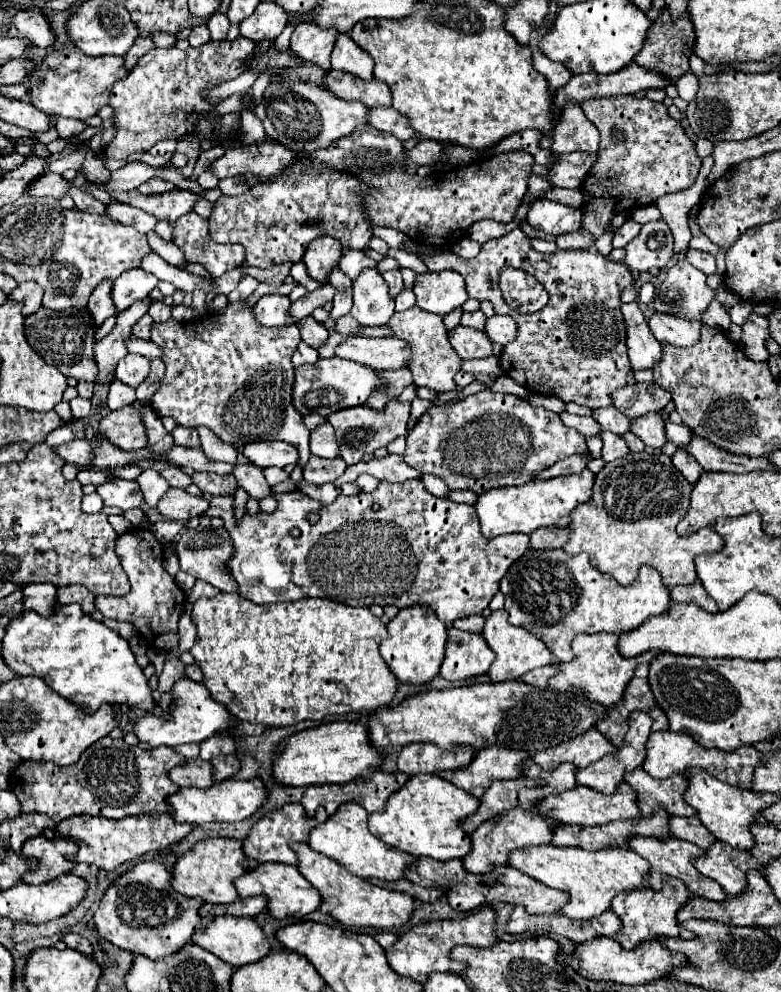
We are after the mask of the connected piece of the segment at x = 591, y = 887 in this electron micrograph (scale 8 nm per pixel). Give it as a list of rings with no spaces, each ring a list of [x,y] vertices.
[[[537,845],[511,851],[509,865],[545,883],[547,887],[555,887],[569,893],[569,901],[561,909],[561,913],[569,919],[599,917],[601,913],[605,913],[605,909],[611,909],[611,901],[617,893],[645,887],[645,877],[649,873],[649,863],[631,849],[623,847],[603,847],[597,851],[585,851],[581,847]]]

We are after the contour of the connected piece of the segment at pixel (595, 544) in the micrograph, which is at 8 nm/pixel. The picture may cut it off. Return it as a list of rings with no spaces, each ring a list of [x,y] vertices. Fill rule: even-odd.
[[[627,453],[621,459],[605,463],[605,467],[595,475],[593,497],[587,503],[575,507],[571,513],[571,539],[563,549],[569,551],[569,555],[579,555],[579,551],[587,551],[591,565],[601,573],[607,573],[617,579],[621,585],[631,585],[641,565],[657,569],[667,587],[691,585],[697,579],[693,559],[701,553],[715,553],[717,549],[721,549],[723,543],[713,527],[703,527],[697,533],[691,533],[689,537],[679,537],[675,533],[675,525],[685,515],[685,509],[689,505],[689,493],[691,483],[685,481],[681,473],[677,473],[675,465],[671,463],[671,457],[667,457],[665,453]]]

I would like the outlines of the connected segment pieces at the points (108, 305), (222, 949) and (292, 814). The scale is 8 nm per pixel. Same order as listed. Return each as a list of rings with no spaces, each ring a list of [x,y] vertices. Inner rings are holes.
[[[103,281],[103,283],[91,293],[89,303],[87,303],[87,311],[89,311],[95,327],[101,327],[103,321],[115,313],[113,301],[111,301],[111,281]]]
[[[229,915],[215,917],[205,929],[193,933],[191,941],[195,945],[199,945],[201,949],[217,955],[221,961],[225,961],[233,967],[255,963],[255,961],[263,959],[269,953],[269,941],[263,935],[261,927],[253,919],[247,919],[247,917],[229,917]]]
[[[289,803],[283,807],[277,807],[269,813],[265,813],[249,831],[249,835],[243,839],[243,851],[247,857],[259,861],[259,863],[269,863],[269,861],[279,861],[279,863],[297,863],[297,855],[289,847],[293,841],[307,841],[309,833],[313,827],[323,823],[329,815],[321,811],[321,817],[305,817],[305,811],[299,803]]]

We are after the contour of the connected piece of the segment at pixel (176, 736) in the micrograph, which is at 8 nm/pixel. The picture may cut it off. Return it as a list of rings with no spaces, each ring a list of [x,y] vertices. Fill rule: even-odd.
[[[185,677],[185,679],[175,681],[175,685],[171,689],[171,695],[173,695],[173,709],[169,709],[169,719],[167,721],[159,719],[153,713],[137,717],[129,709],[127,717],[133,723],[133,733],[137,735],[139,741],[149,743],[151,747],[159,747],[159,745],[175,747],[175,745],[181,745],[181,743],[201,743],[207,737],[233,727],[233,717],[229,717],[229,711],[223,705],[217,705],[209,697],[209,691],[205,689],[205,685],[195,683],[195,681]]]

